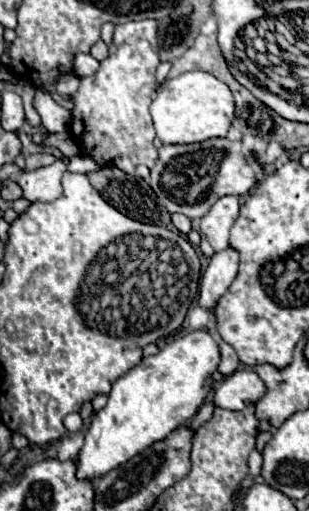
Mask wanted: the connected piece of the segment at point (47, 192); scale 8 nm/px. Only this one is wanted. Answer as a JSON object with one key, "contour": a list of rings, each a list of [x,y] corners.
{"contour":[[[55,161],[49,167],[41,167],[35,171],[23,171],[17,183],[23,189],[23,197],[31,203],[35,201],[53,201],[61,197],[61,177],[67,171],[63,161]]]}

